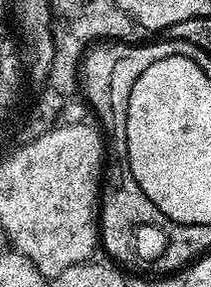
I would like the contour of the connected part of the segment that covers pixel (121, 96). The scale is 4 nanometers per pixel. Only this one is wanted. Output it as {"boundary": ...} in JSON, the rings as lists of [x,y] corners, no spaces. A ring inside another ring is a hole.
{"boundary":[[[160,38],[156,44],[151,43],[143,42],[136,46],[103,42],[92,47],[81,61],[81,96],[93,113],[99,131],[103,133],[105,149],[101,203],[97,209],[101,248],[102,251],[104,248],[112,256],[110,259],[119,266],[126,266],[130,260],[133,260],[129,258],[133,254],[135,268],[137,254],[151,256],[161,252],[163,242],[159,242],[159,230],[153,228],[155,224],[159,224],[159,218],[153,212],[153,206],[149,206],[150,199],[145,194],[145,190],[133,184],[129,176],[125,174],[121,176],[121,172],[117,172],[115,176],[115,168],[129,166],[127,119],[129,118],[129,94],[133,94],[133,82],[137,82],[137,78],[141,78],[141,74],[145,74],[145,70],[149,70],[153,62],[170,55],[173,46],[172,41],[166,38]],[[131,232],[133,232],[133,252],[131,252]]]}

